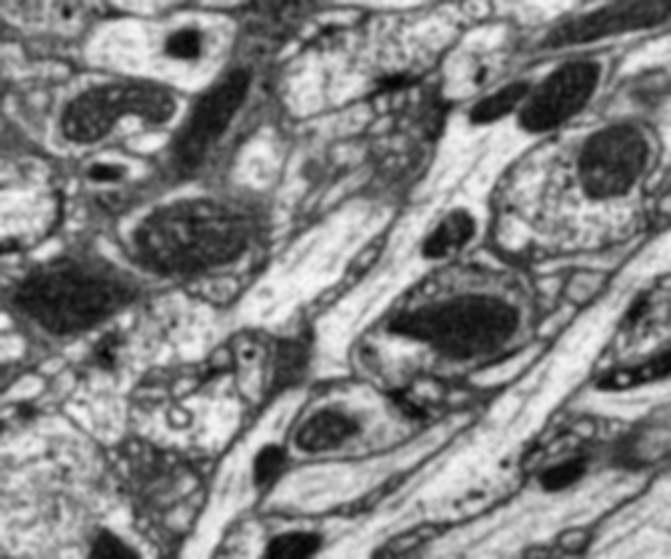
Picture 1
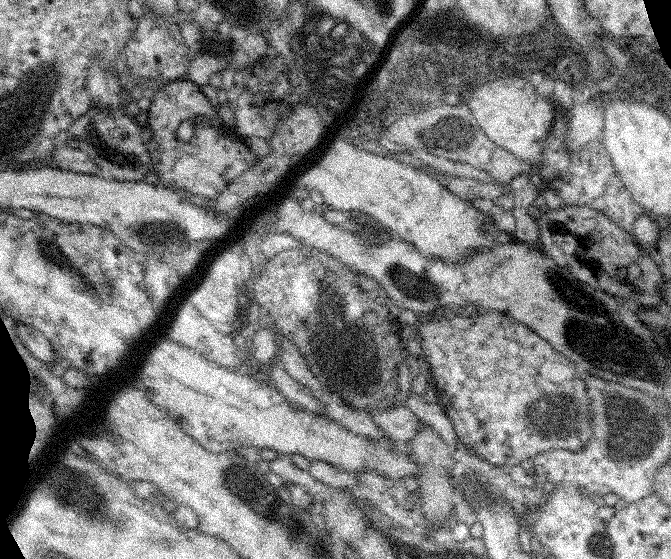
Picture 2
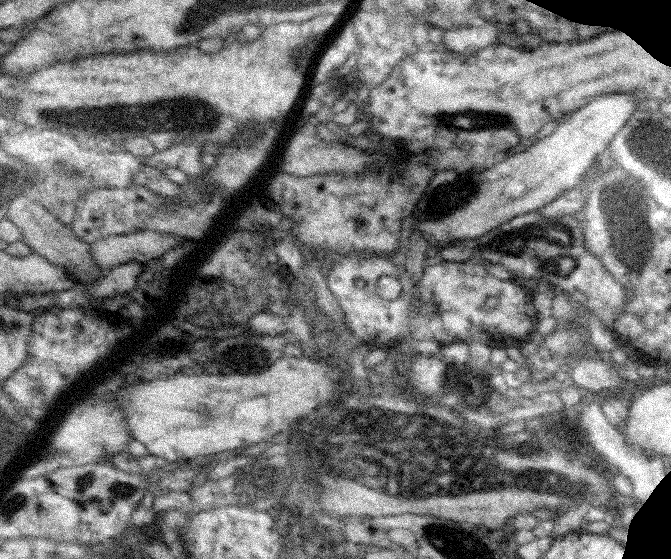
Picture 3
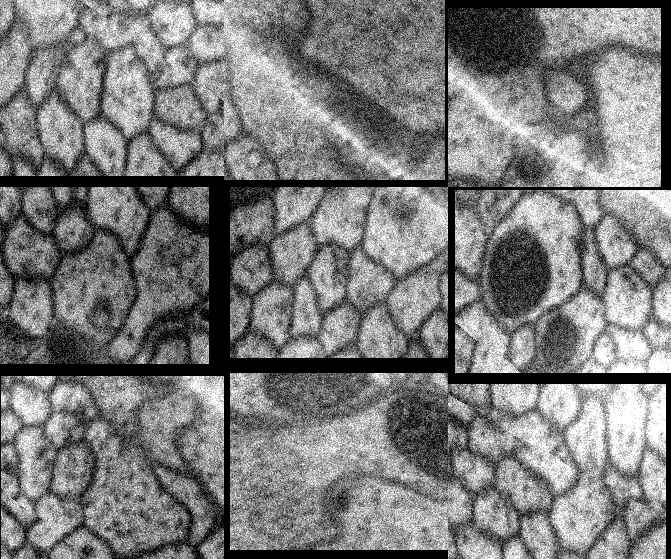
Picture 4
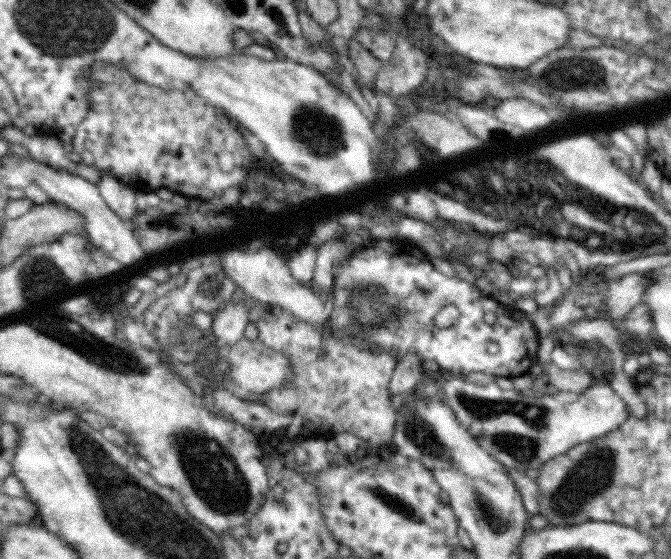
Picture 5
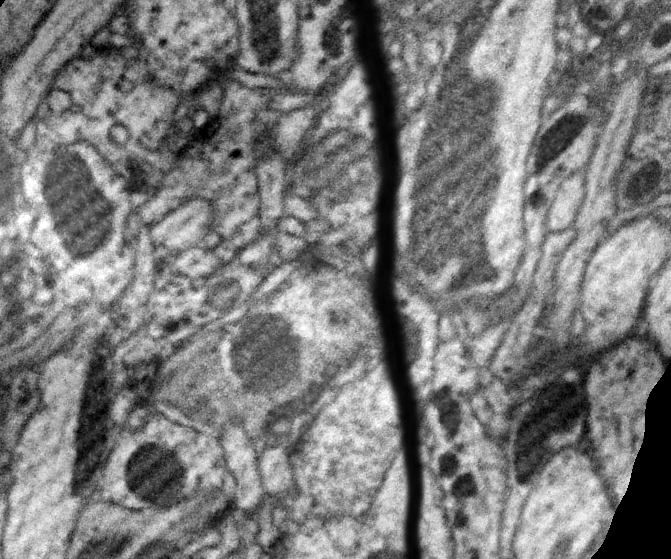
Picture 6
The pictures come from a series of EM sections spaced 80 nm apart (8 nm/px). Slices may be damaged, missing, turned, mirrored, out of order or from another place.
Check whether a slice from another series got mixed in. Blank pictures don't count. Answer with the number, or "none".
4

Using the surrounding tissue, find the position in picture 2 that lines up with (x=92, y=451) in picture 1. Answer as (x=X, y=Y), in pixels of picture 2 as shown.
(x=112, y=64)

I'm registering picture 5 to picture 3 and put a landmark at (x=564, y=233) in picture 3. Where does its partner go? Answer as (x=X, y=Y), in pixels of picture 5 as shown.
(x=522, y=450)

